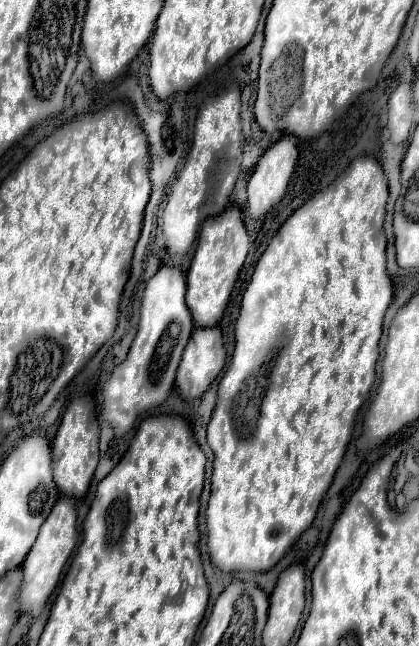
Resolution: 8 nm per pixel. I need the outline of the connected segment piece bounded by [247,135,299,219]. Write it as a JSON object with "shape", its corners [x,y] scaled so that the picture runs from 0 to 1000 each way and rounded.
{"shape":[[[675,209],[618,243],[589,283],[589,314],[604,339],[618,339],[675,308],[709,240],[709,212]]]}

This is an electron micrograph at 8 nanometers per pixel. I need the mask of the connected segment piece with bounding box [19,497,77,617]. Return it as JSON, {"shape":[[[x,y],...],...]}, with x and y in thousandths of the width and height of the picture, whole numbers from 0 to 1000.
{"shape":[[[141,769],[136,779],[126,782],[117,800],[107,803],[107,810],[98,813],[98,822],[88,828],[84,844],[74,847],[69,859],[60,862],[50,881],[55,881],[55,906],[50,906],[50,918],[45,918],[45,943],[50,949],[69,949],[74,955],[88,955],[117,921],[126,918],[146,884],[160,872],[160,865],[174,856],[174,847],[184,841],[184,822],[179,822],[179,807],[184,807],[184,794],[179,794],[179,772],[169,769]]]}

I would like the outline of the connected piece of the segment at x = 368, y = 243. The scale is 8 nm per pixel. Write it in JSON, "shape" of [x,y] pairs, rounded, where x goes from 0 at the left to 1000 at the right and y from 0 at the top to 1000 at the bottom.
{"shape":[[[862,240],[838,249],[838,255],[776,293],[752,299],[728,317],[718,317],[666,354],[666,361],[642,373],[632,392],[613,404],[609,423],[580,454],[570,494],[561,500],[561,546],[532,580],[518,605],[518,630],[494,661],[494,689],[513,701],[508,735],[504,735],[504,769],[494,785],[494,850],[504,872],[527,884],[642,884],[704,841],[714,828],[747,810],[761,779],[785,757],[795,735],[823,704],[828,686],[838,683],[847,642],[862,627],[876,621],[890,587],[895,587],[895,562],[905,553],[900,534],[909,525],[909,506],[919,481],[938,463],[938,441],[919,413],[919,379],[924,370],[914,364],[914,339],[924,317],[928,293],[919,268],[900,246]]]}

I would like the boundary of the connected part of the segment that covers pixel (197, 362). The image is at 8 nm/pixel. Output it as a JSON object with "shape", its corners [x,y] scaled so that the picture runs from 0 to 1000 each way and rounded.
{"shape":[[[470,506],[432,553],[418,596],[437,618],[475,618],[537,568],[537,537],[518,506]]]}

